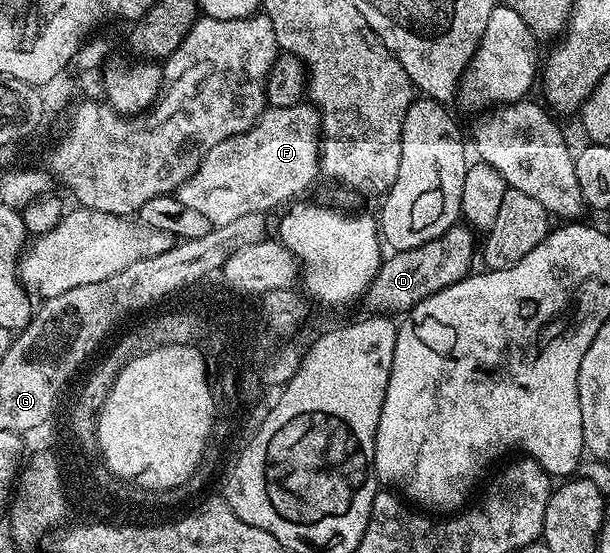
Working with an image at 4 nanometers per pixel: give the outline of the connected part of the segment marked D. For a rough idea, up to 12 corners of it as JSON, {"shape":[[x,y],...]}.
{"shape":[[458,224],[382,261],[369,304],[401,316],[468,278],[474,231]]}

